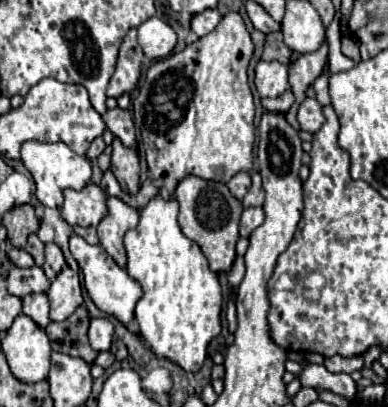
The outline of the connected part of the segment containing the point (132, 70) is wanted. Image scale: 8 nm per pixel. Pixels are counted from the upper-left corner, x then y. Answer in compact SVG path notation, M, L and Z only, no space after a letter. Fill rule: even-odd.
M132 28L122 46L120 46L120 54L118 54L118 64L116 64L116 72L110 78L108 84L108 96L112 98L120 98L126 92L132 92L138 86L140 80L140 68L142 68L142 58L144 52L138 46L136 40L136 30Z

